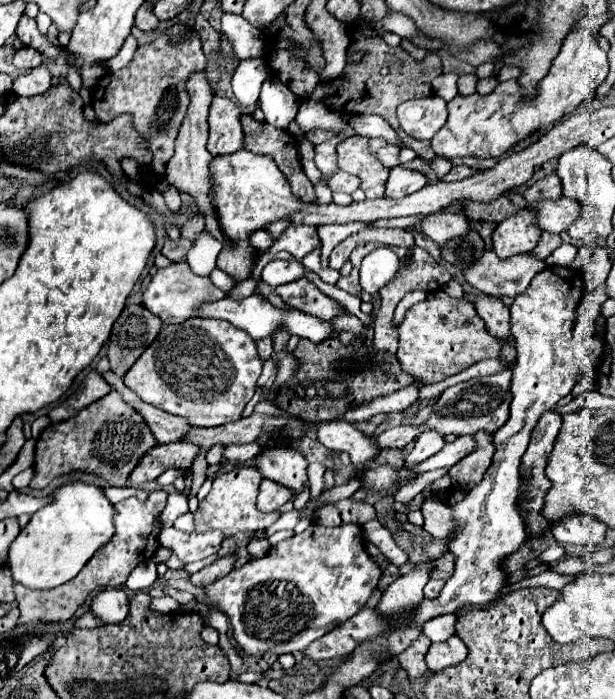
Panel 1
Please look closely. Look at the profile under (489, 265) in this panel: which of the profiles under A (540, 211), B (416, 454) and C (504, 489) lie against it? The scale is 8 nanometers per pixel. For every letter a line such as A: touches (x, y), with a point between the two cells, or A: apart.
A: apart
B: apart
C: touches (530, 283)

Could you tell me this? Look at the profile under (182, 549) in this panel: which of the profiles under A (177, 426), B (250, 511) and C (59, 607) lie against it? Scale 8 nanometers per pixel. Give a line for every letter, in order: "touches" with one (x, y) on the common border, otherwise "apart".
A: apart
B: touches (212, 530)
C: touches (158, 536)

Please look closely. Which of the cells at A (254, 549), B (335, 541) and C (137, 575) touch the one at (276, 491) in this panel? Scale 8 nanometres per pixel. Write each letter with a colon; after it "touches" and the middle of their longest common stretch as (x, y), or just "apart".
A: apart
B: apart
C: apart

